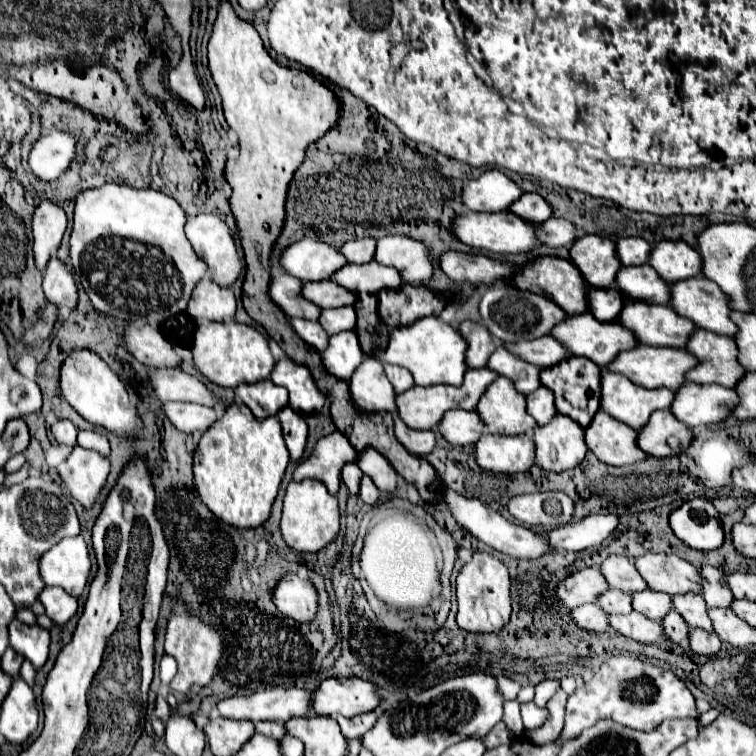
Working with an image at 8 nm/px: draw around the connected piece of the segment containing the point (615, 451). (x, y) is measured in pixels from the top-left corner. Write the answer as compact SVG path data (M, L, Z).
M598 411L592 423L586 427L586 445L588 449L606 465L622 467L644 461L648 455L638 449L636 429L630 425L622 425L622 421L614 421L606 411Z

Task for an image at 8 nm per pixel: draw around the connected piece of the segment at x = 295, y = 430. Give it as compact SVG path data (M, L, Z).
M234 403L226 409L222 419L218 419L202 435L198 443L194 453L196 493L200 501L210 509L210 513L214 513L214 517L226 521L232 527L256 529L266 523L288 461L298 461L304 453L308 437L308 425L304 417L294 413L288 405L280 409L276 417L256 419L246 405Z

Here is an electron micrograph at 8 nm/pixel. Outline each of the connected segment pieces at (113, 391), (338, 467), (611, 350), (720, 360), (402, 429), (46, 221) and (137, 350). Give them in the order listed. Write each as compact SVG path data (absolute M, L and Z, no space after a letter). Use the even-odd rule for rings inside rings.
M72 349L60 369L60 395L90 423L104 427L120 437L142 433L136 409L128 401L128 391L108 363L90 349Z
M338 431L320 437L312 455L302 461L294 471L294 481L302 479L320 479L330 493L338 493L340 473L346 463L356 463L358 451L346 441L346 437Z
M582 313L582 315L574 315L574 317L566 317L566 321L558 323L552 329L552 335L576 357L586 357L590 361L594 361L600 367L608 367L610 361L614 361L614 357L618 357L618 353L626 351L626 349L634 349L638 347L638 339L634 337L634 333L630 333L630 329L626 329L620 323L600 323L592 313Z
M696 329L686 349L700 359L700 365L686 375L692 383L718 383L734 389L734 385L738 385L738 381L746 375L746 369L738 365L738 345L734 345L734 337Z
M396 417L396 439L412 453L412 455L426 455L432 451L434 447L434 433L432 431L414 431L410 427L406 427L406 423Z
M44 197L36 207L32 221L32 243L34 243L34 257L38 269L44 269L52 253L58 249L66 225L68 225L66 213L62 213L58 205L46 201Z
M130 323L124 331L128 351L144 365L156 369L176 369L182 365L182 359L174 351L174 345L150 325L136 327Z

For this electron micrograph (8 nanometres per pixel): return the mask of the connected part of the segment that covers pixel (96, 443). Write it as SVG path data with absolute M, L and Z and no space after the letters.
M80 431L78 433L78 445L86 447L86 449L94 449L102 455L110 453L110 445L108 445L108 437L102 433L94 433L94 431Z

